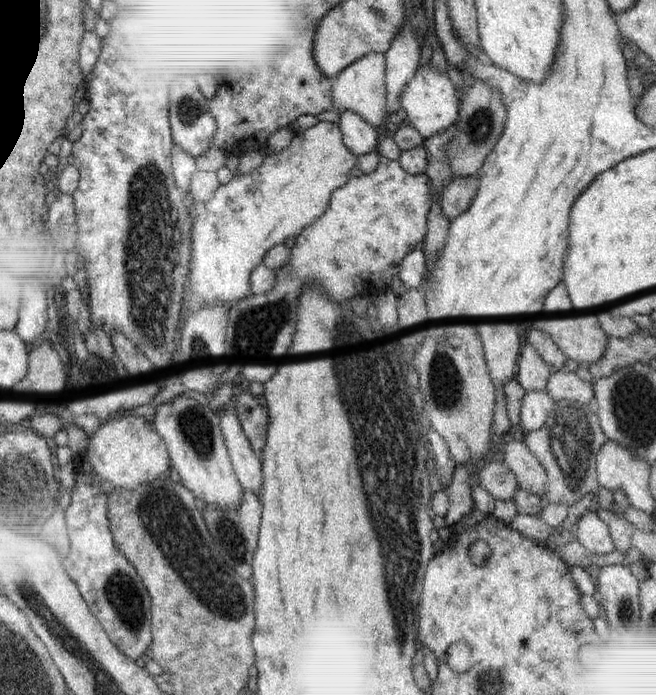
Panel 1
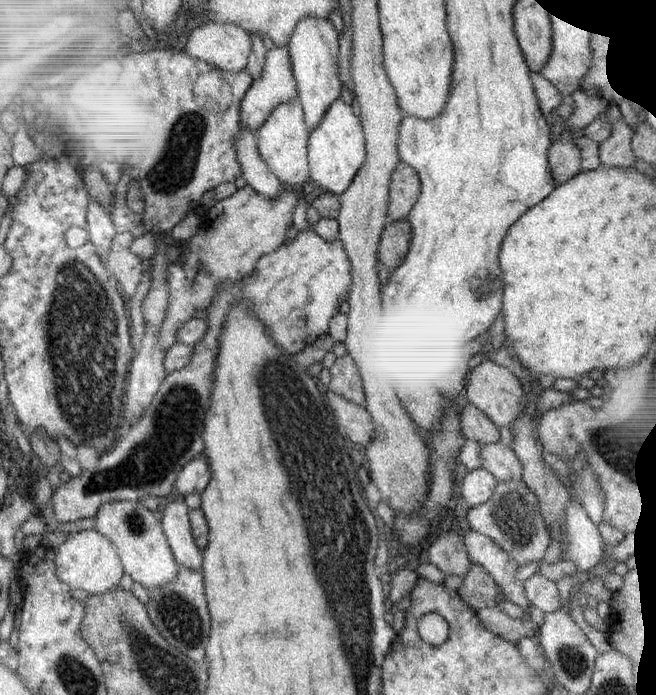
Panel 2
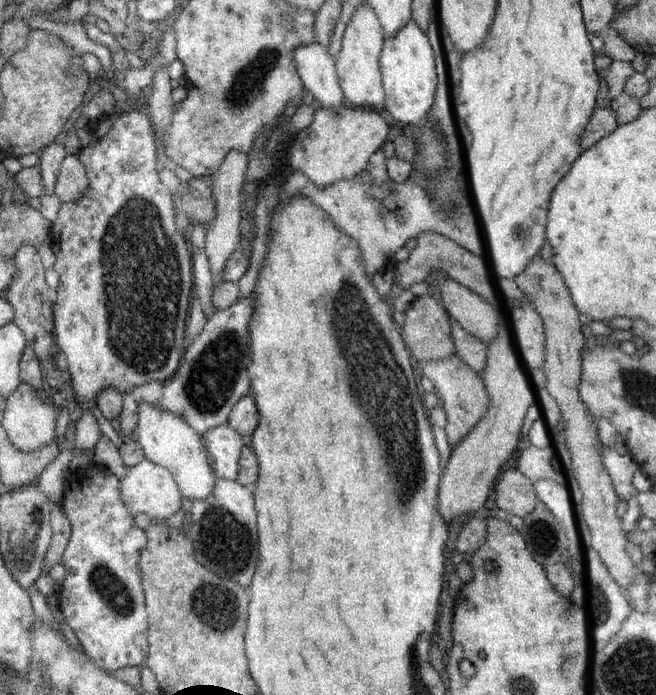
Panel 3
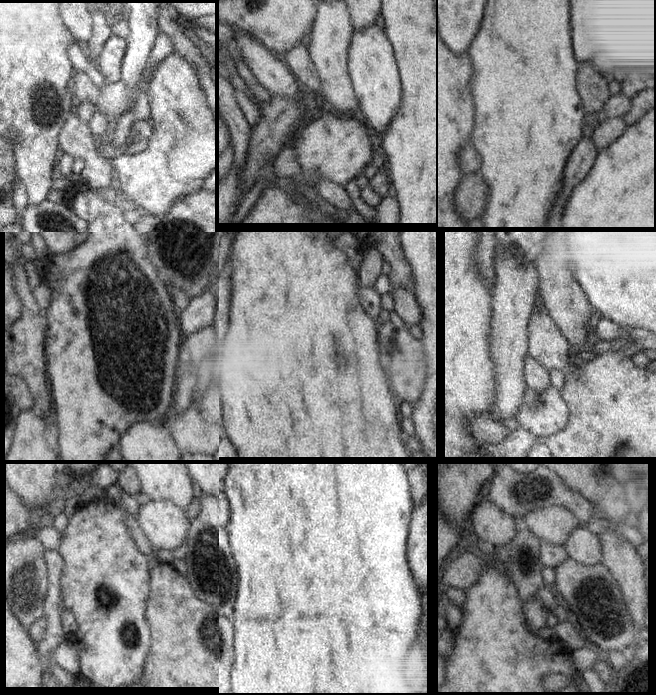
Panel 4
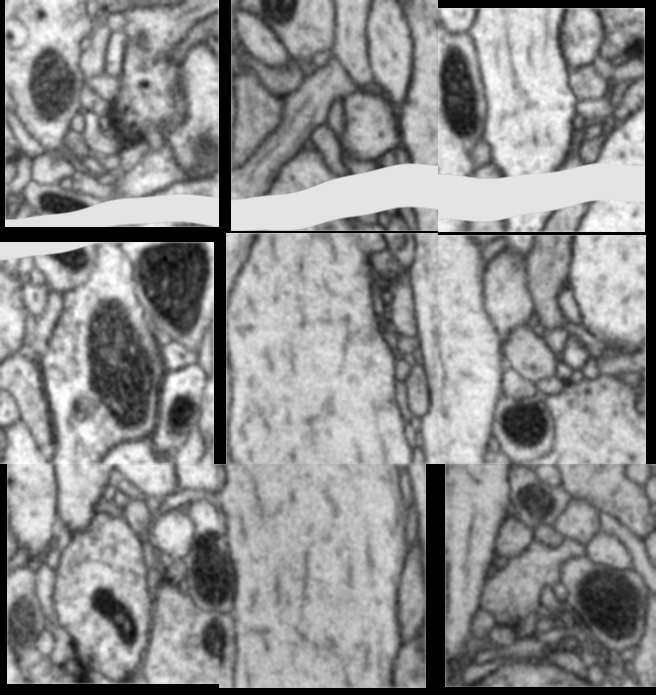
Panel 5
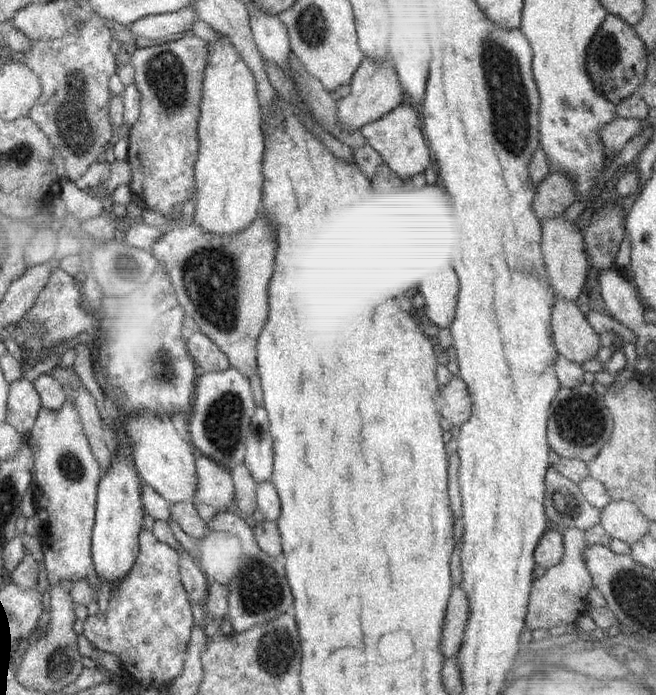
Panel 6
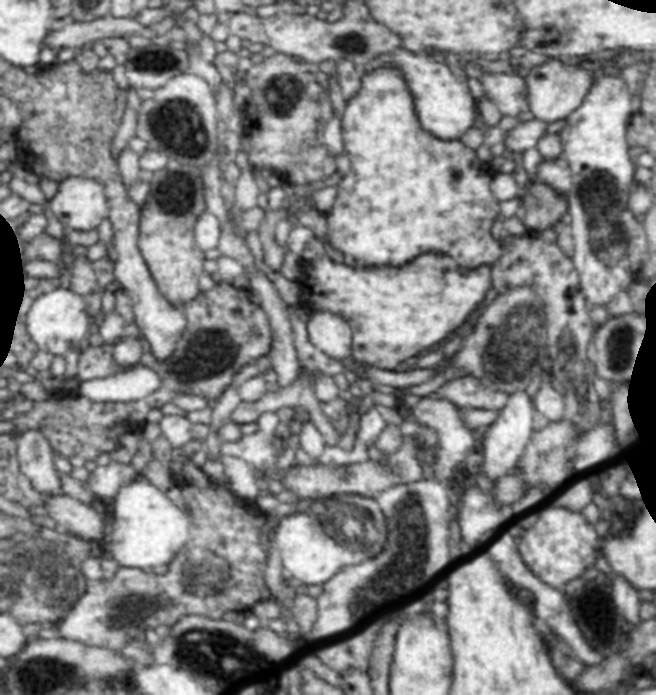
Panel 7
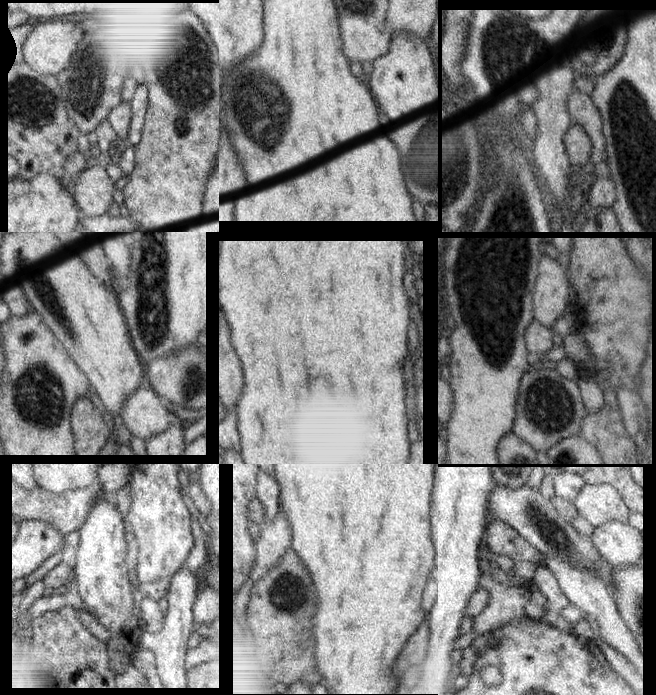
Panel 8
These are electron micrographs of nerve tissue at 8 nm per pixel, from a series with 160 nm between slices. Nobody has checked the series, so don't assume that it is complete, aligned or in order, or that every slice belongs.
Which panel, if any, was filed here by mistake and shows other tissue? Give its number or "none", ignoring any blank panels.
7

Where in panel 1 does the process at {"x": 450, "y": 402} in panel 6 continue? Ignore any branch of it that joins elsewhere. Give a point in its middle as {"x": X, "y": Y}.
{"x": 413, "y": 314}

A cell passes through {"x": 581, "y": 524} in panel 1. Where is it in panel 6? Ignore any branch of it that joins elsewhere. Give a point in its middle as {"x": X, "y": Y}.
{"x": 648, "y": 553}

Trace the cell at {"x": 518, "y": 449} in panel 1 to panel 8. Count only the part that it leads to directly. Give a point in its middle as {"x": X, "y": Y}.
{"x": 596, "y": 504}

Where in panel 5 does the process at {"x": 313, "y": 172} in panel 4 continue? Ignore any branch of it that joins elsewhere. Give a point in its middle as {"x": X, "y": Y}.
{"x": 372, "y": 131}

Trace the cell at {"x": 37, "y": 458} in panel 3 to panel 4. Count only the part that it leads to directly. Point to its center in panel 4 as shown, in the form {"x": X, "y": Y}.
{"x": 12, "y": 517}

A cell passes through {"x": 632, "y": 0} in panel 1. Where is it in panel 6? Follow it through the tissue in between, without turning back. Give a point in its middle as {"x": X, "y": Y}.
{"x": 617, "y": 58}

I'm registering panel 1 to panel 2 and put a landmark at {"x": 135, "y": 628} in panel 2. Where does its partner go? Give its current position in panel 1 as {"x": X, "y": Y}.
{"x": 187, "y": 536}

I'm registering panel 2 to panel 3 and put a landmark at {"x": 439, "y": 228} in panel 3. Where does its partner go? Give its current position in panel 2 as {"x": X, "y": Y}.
{"x": 373, "y": 294}

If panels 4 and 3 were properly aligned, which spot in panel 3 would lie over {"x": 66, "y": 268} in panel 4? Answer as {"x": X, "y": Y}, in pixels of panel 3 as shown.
{"x": 81, "y": 230}

